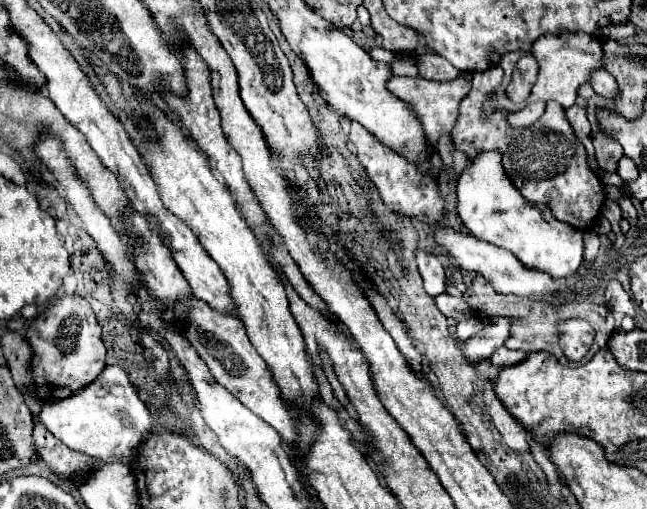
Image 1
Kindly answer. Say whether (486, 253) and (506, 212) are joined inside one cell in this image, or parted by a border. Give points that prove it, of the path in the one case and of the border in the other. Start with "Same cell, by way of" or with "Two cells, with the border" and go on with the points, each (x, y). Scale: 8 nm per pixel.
Two cells, with the border (464, 230), (474, 234), (478, 239), (485, 239), (495, 246), (500, 246), (512, 252), (512, 255), (525, 268), (544, 272), (551, 278), (559, 281)

